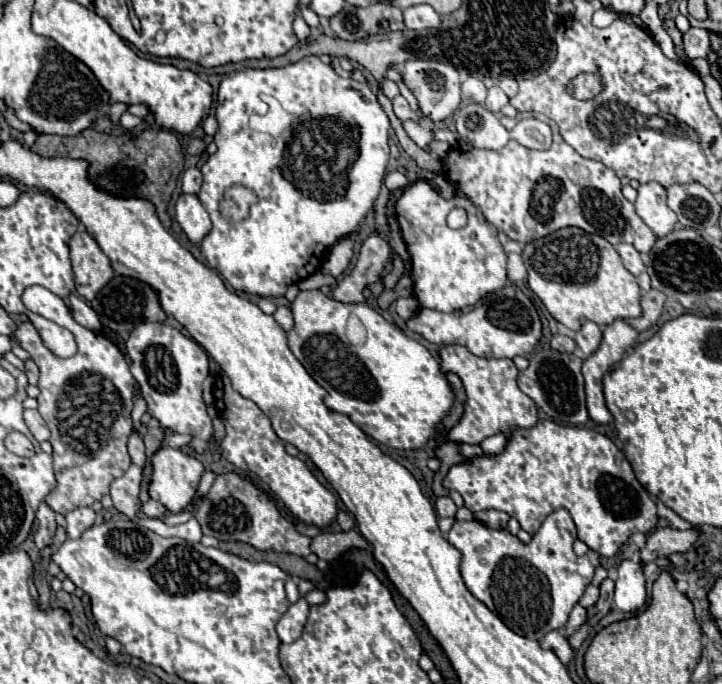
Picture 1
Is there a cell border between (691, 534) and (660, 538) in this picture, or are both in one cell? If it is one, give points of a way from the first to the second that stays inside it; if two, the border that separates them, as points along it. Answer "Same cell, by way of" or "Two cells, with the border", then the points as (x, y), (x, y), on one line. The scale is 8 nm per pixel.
Same cell, by way of (675, 535)

